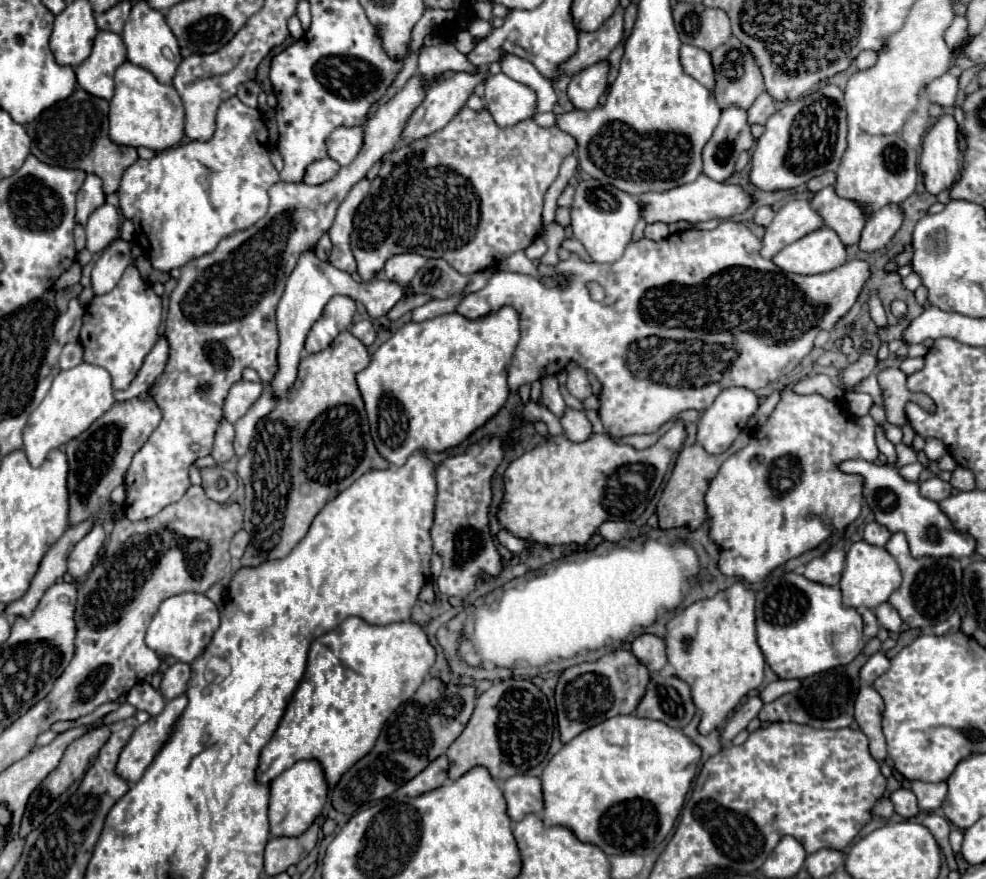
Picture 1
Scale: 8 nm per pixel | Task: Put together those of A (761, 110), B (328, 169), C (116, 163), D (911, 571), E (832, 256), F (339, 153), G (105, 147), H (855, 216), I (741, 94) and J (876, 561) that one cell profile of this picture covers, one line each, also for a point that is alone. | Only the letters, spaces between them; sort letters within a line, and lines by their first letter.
A
B
C G
D
E
F
H
I
J

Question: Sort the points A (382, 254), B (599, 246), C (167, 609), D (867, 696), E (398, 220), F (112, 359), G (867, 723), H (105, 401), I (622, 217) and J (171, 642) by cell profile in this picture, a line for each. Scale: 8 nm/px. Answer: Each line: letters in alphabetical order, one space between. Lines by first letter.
A E
B I
C J
D G
F
H

